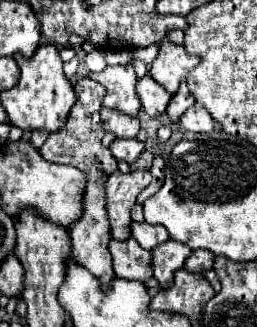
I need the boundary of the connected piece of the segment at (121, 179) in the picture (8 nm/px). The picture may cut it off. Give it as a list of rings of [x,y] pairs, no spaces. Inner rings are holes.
[[[150,171],[112,173],[106,181],[106,209],[110,217],[112,237],[126,241],[130,237],[130,209],[136,203],[136,195],[150,185]]]

